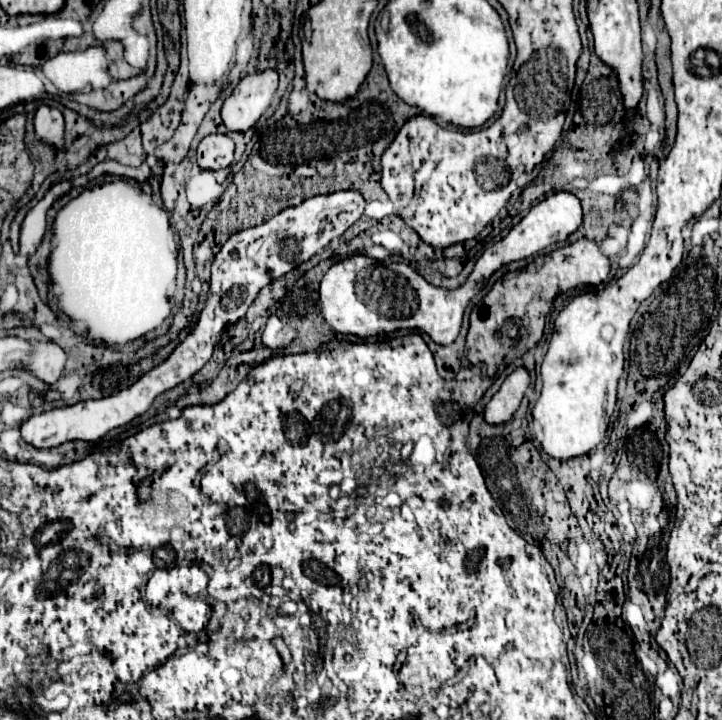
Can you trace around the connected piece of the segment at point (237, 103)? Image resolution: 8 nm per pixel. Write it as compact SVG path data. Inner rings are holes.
M264 69L240 79L222 105L222 121L230 131L250 129L272 101L278 87L276 69Z

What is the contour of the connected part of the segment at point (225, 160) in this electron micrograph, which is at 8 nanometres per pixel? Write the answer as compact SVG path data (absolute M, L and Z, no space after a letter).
M206 135L196 151L198 165L202 169L224 169L234 157L234 141L228 135Z

